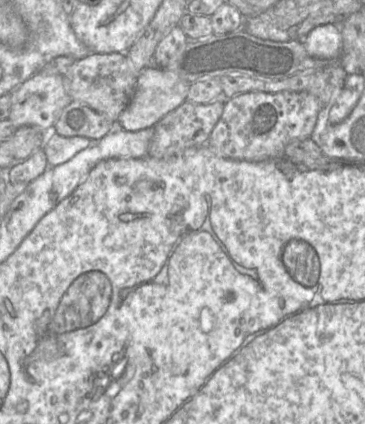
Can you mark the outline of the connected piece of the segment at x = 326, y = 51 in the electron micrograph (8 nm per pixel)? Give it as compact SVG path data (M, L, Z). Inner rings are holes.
M324 24L311 30L302 40L308 54L318 59L338 59L343 53L339 25Z

